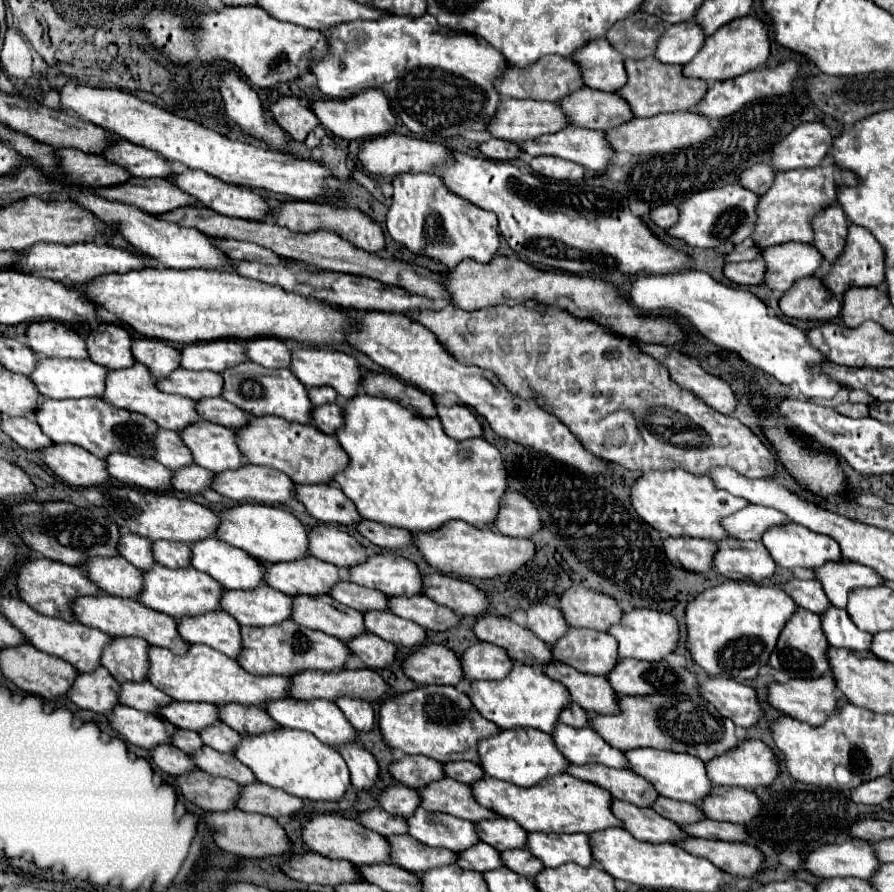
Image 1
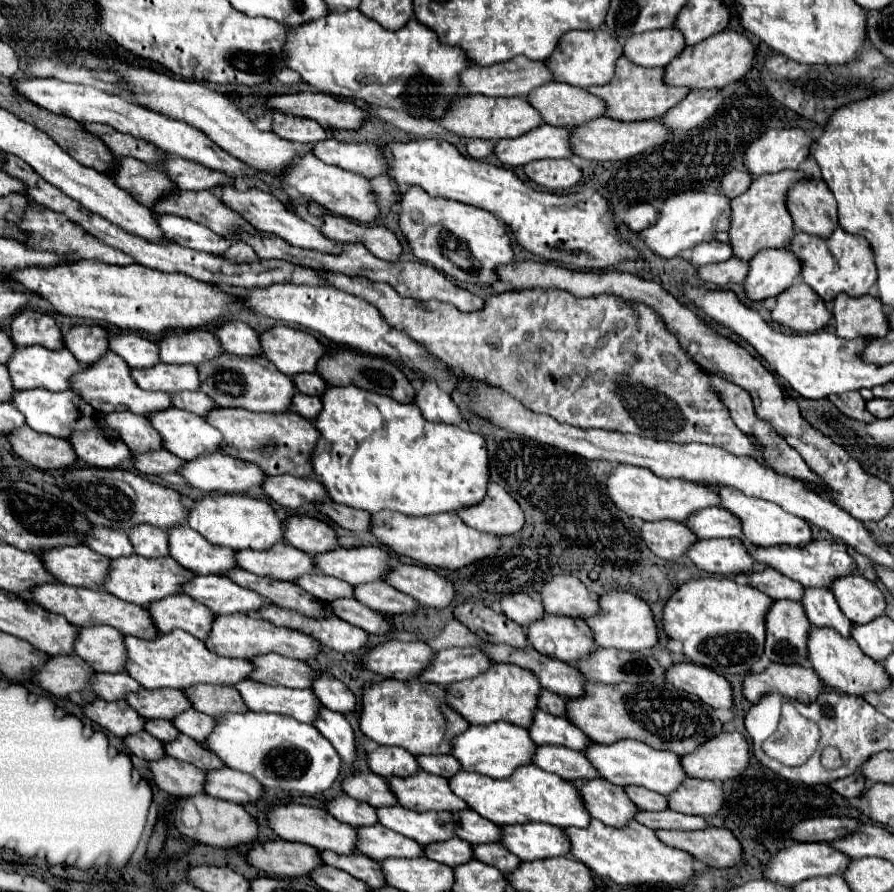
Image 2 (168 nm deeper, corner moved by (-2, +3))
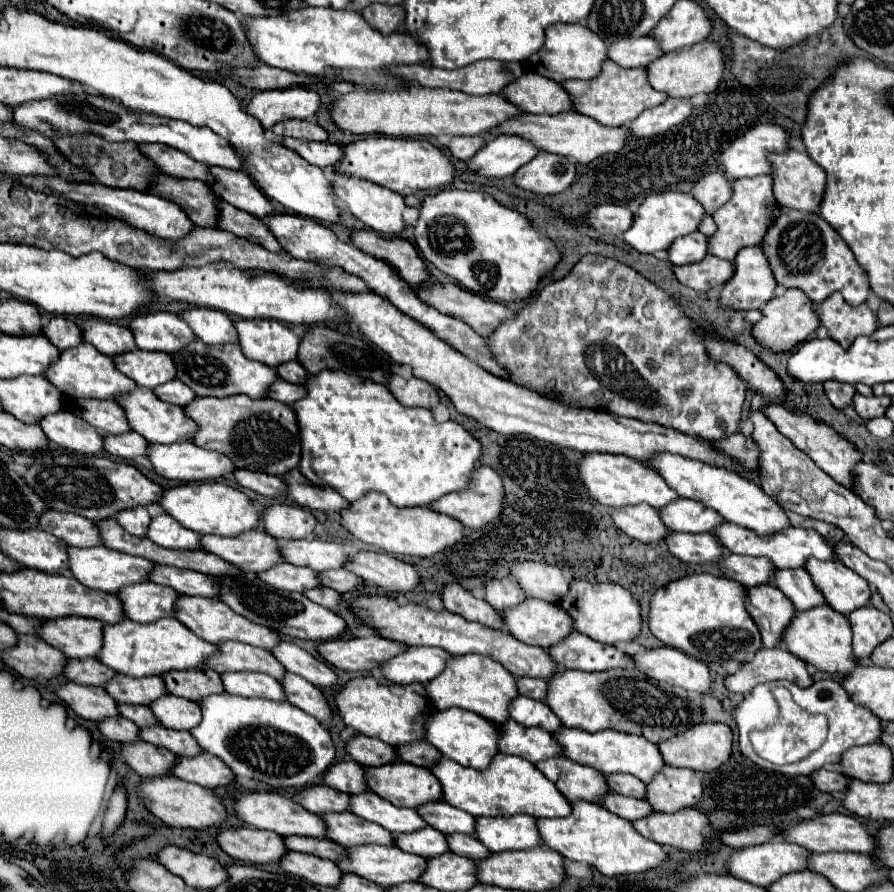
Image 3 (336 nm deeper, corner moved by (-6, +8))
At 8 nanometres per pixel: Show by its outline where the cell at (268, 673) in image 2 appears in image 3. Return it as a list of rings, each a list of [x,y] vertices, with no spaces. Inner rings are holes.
[[[225,642],[219,644],[219,654],[209,660],[209,668],[223,674],[223,672],[263,672],[283,680],[285,666],[265,648],[257,648],[251,644],[241,642]]]

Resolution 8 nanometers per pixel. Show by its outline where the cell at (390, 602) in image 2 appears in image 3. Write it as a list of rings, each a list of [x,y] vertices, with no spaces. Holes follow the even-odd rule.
[[[333,570],[333,572],[319,572],[323,586],[329,586],[337,592],[357,592],[363,586],[363,580],[347,570]]]

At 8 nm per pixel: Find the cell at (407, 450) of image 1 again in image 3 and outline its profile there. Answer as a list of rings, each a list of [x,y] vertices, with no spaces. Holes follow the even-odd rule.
[[[325,370],[321,376],[309,376],[305,388],[309,396],[299,400],[293,408],[301,428],[301,472],[309,482],[337,490],[349,502],[369,492],[381,492],[395,506],[427,506],[453,490],[469,488],[473,482],[473,472],[481,460],[481,442],[461,424],[453,420],[439,424],[431,410],[405,408],[387,386],[361,380],[361,376],[345,376],[345,372]]]

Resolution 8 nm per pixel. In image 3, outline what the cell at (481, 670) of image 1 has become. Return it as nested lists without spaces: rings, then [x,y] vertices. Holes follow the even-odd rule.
[[[413,646],[407,648],[401,656],[395,656],[389,660],[389,664],[383,664],[381,670],[387,680],[397,682],[397,684],[413,684],[421,682],[427,684],[429,680],[437,678],[449,660],[455,656],[441,650],[441,648],[431,648],[431,646]]]

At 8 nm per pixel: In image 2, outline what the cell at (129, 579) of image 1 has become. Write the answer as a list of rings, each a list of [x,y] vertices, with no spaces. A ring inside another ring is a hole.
[[[85,545],[49,549],[49,553],[37,553],[37,557],[57,581],[73,587],[99,589],[109,571],[109,559],[93,553]]]

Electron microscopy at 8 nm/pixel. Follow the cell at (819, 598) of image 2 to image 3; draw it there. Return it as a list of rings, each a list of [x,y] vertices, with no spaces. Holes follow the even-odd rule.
[[[805,568],[795,570],[777,570],[777,584],[775,584],[789,600],[795,604],[797,610],[811,610],[817,606],[825,606],[827,600],[821,590],[811,580],[811,574]]]

